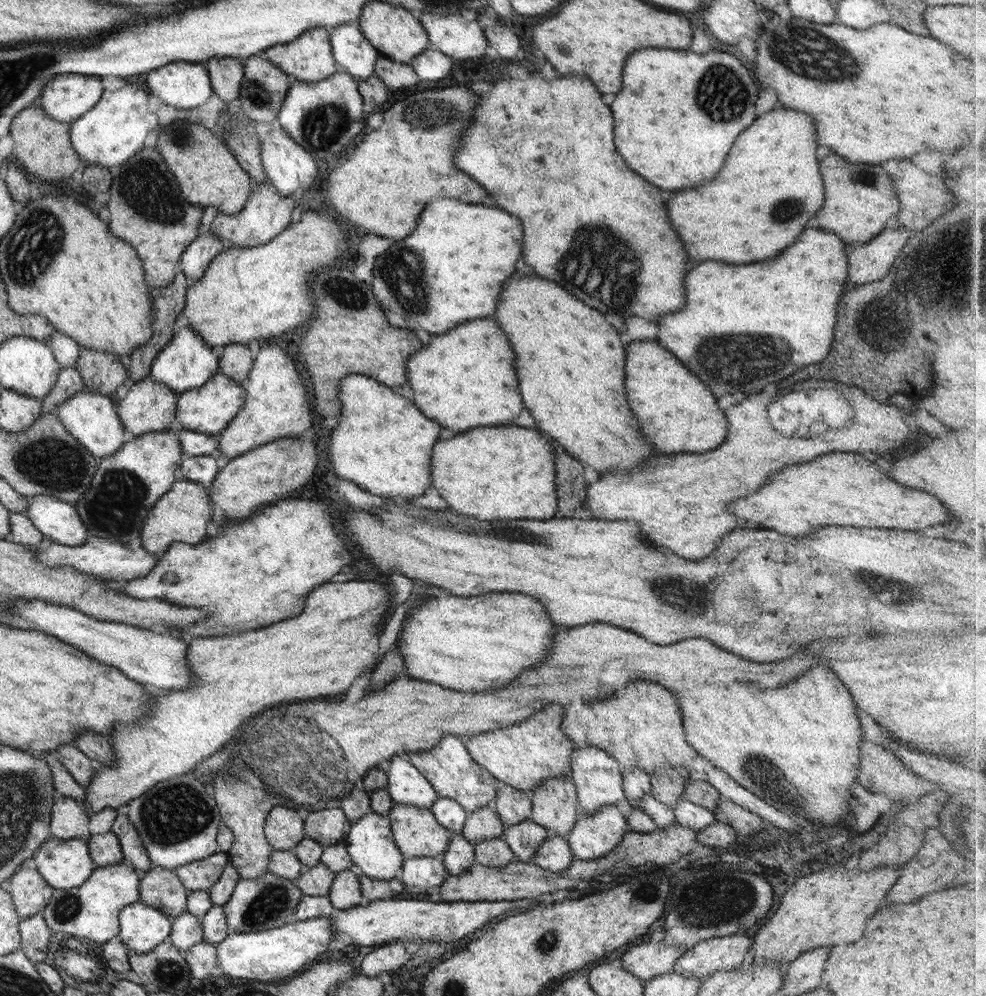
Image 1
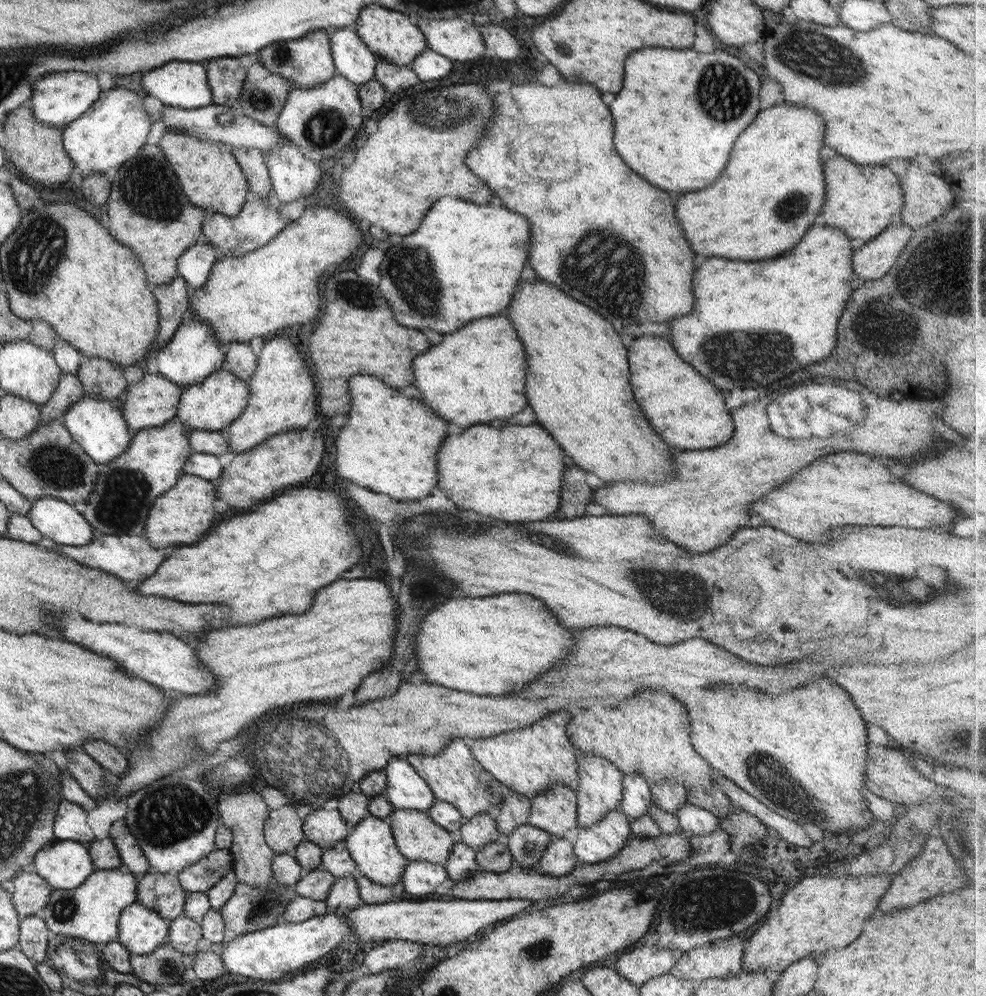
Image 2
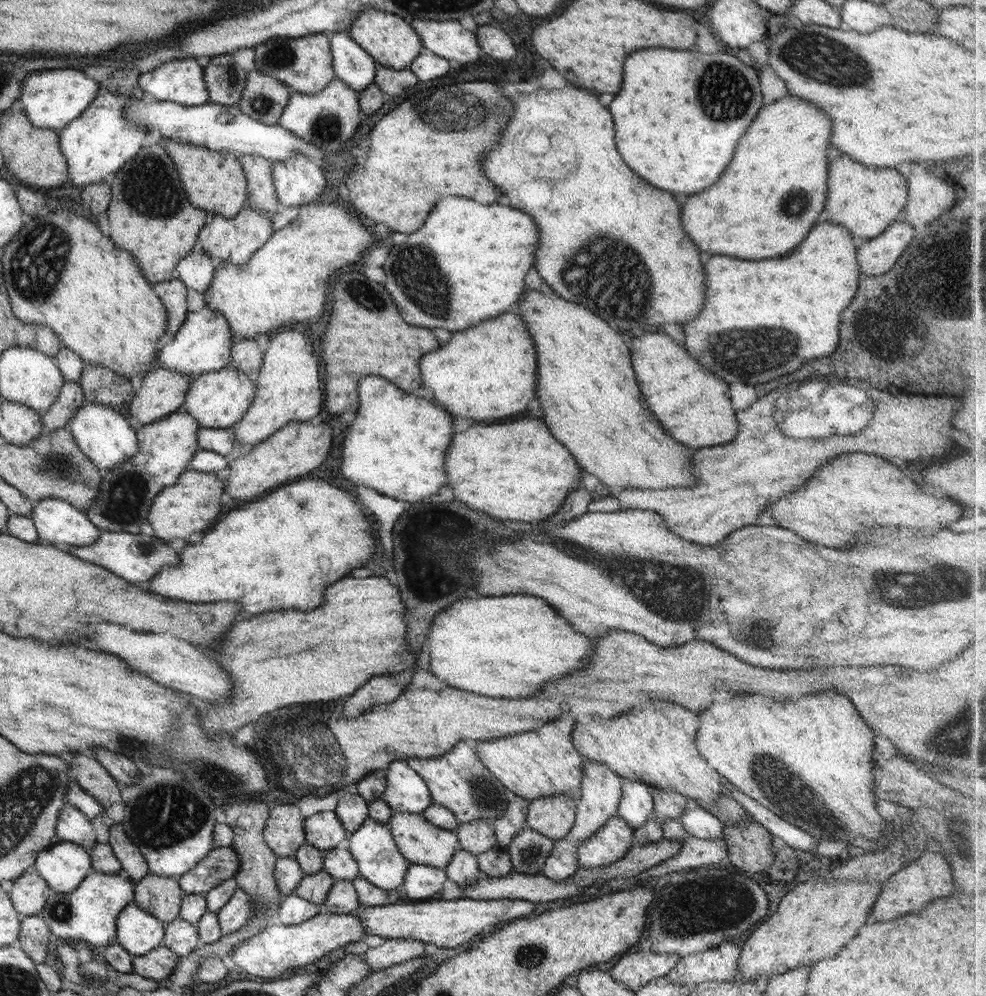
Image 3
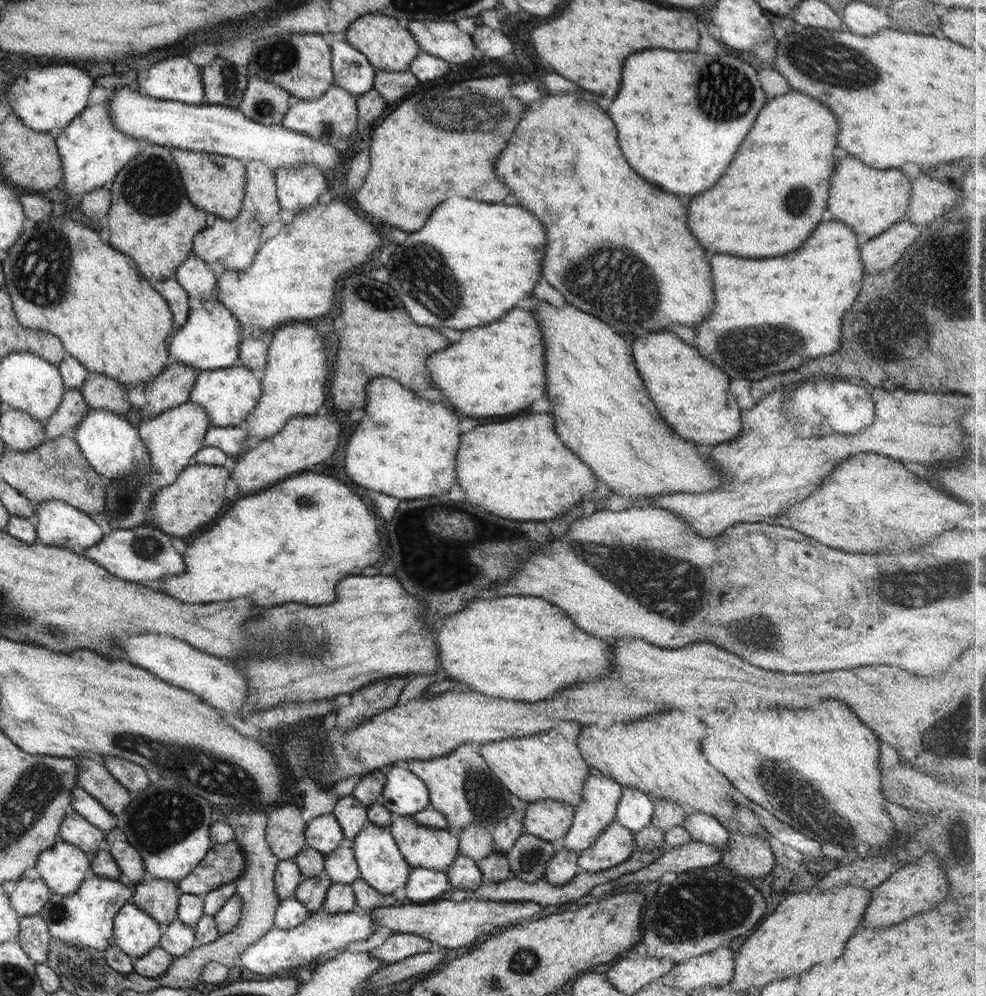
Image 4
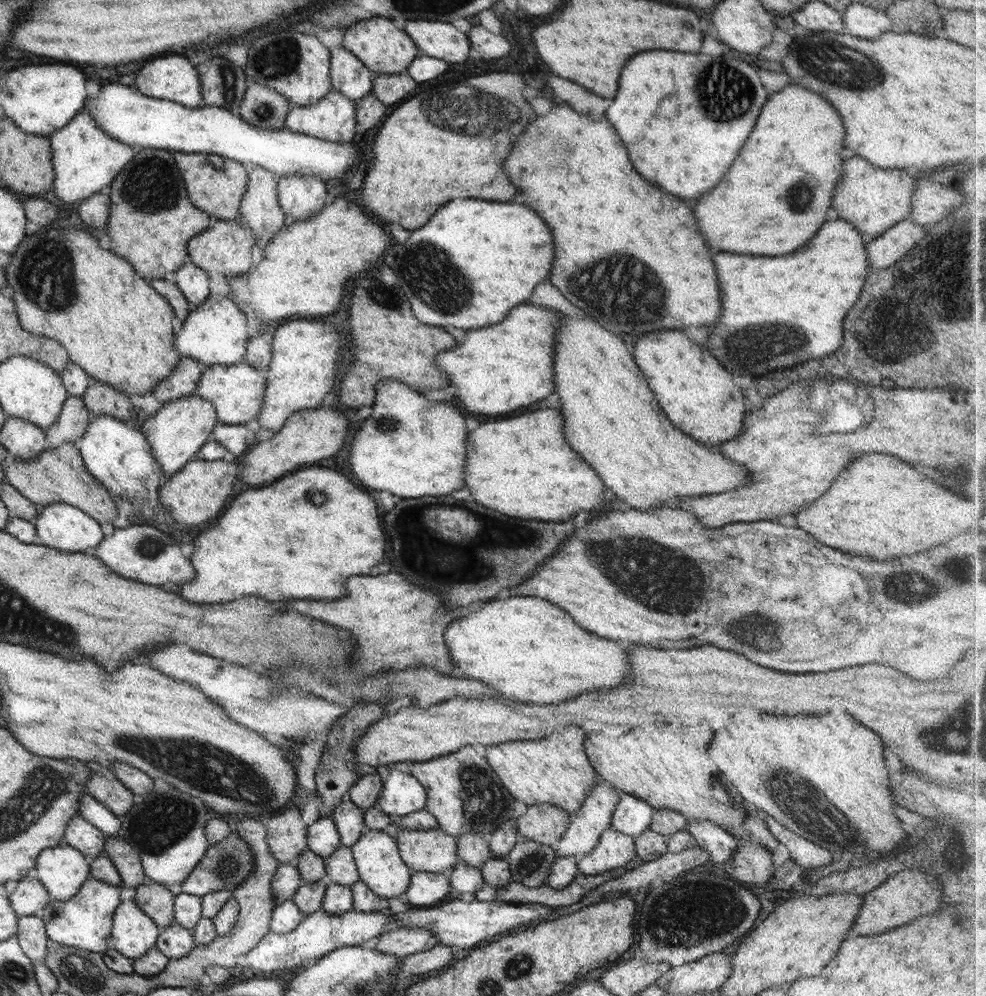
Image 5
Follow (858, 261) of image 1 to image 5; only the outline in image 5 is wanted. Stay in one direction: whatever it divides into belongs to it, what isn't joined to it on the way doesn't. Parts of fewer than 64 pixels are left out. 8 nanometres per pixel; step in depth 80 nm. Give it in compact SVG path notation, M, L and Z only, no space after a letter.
M910 219L891 226L882 236L874 238L866 244L870 266L874 268L888 268L898 262L908 250L912 250L922 238L924 228Z

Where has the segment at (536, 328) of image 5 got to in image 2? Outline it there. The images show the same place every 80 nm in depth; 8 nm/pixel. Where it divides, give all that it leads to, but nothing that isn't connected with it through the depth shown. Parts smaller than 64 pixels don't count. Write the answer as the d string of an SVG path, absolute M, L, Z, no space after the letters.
M506 316L482 318L476 320L454 334L446 334L440 344L432 346L428 352L416 356L414 364L414 384L422 390L422 400L436 410L444 420L456 422L460 426L472 426L488 422L490 424L506 423L514 414L522 412L528 406L524 384L526 384L526 352L524 346Z

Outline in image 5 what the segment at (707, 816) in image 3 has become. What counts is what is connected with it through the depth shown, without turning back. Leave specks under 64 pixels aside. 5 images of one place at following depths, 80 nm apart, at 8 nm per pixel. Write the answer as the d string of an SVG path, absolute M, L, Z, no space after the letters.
M707 820L690 822L688 832L696 839L697 846L709 852L709 860L713 866L728 863L737 851L738 836L713 822Z

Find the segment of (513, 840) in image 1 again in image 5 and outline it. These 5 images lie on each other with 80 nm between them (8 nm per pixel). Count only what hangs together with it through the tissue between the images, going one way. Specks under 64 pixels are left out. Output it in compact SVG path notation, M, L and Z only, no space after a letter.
M521 838L506 856L511 880L528 888L544 885L556 857L554 847Z

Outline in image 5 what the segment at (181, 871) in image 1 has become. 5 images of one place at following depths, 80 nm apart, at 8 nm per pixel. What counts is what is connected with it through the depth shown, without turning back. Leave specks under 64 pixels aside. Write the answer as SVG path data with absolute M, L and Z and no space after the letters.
M232 831L220 842L211 843L189 877L180 884L180 892L204 896L218 890L234 890L252 873L253 854L248 843Z

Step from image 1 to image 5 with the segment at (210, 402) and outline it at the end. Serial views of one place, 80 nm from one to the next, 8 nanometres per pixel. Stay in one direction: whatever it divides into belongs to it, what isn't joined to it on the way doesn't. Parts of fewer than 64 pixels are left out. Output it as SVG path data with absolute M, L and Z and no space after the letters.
M246 362L230 366L212 365L203 368L195 395L211 402L220 423L244 425L249 420L258 418L266 383L264 373Z

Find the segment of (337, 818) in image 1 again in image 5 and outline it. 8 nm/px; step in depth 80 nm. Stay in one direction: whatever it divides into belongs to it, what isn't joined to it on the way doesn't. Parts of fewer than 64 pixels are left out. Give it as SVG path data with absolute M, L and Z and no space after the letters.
M331 816L318 817L307 827L307 845L308 849L323 859L341 847L340 837Z

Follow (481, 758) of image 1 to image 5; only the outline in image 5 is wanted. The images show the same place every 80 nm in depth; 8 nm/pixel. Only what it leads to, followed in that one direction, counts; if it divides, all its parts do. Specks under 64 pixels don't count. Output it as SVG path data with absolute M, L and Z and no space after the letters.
M568 726L550 738L502 742L480 750L500 782L519 802L526 806L552 804L572 816L597 783L597 772L584 752L586 737L582 728Z

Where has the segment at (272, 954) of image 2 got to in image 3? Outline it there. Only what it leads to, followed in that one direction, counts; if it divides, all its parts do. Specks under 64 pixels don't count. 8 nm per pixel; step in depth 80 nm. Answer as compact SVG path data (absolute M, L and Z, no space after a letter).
M326 911L316 913L312 918L300 924L284 925L274 921L260 934L240 943L229 955L235 968L240 972L248 972L260 976L260 980L280 978L290 968L312 964L324 954L343 947L350 942L366 939L364 925L356 914L332 914Z

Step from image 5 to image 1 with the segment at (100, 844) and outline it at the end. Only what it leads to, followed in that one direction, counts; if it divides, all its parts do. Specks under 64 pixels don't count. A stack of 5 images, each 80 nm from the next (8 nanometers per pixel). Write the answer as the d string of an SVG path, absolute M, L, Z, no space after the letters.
M60 792L55 793L50 827L54 838L82 839L92 835L84 805Z

